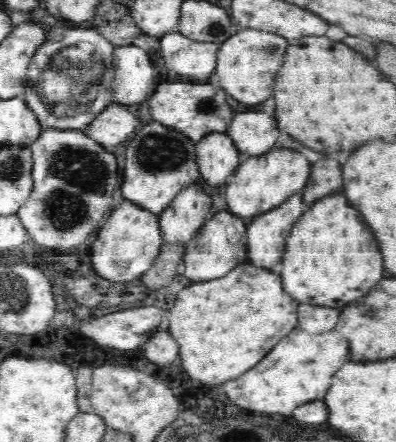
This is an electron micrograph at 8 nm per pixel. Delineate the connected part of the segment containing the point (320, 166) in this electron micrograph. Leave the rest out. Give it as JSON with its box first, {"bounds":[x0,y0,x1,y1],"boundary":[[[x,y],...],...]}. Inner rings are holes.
{"bounds":[302,157,342,207],"boundary":[[[324,157],[318,163],[314,163],[314,171],[310,173],[310,178],[302,189],[305,205],[309,207],[320,197],[338,189],[342,189],[340,163],[332,157]]]}

